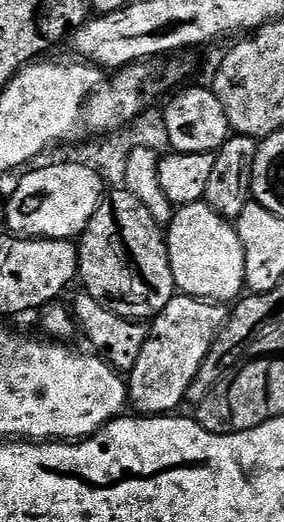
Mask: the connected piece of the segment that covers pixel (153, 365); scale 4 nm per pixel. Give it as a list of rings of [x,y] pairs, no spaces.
[[[179,293],[149,323],[144,352],[140,352],[140,360],[128,371],[128,402],[135,406],[142,416],[170,416],[175,413],[178,405],[186,402],[186,393],[196,380],[196,372],[204,364],[204,356],[212,348],[215,338],[226,323],[228,310],[225,305],[208,302],[200,298],[191,298],[189,294]]]

